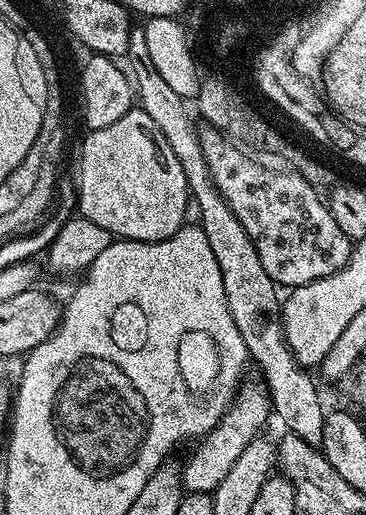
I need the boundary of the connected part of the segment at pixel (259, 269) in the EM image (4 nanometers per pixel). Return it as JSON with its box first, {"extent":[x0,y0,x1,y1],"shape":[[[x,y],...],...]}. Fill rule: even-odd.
{"extent":[125,25,326,446],"shape":[[[137,25],[135,39],[129,39],[129,47],[125,54],[125,61],[130,71],[140,108],[146,111],[151,119],[161,129],[173,155],[185,171],[188,192],[192,200],[197,203],[199,209],[200,226],[203,228],[211,250],[219,263],[223,277],[223,287],[227,305],[245,341],[246,349],[252,362],[256,362],[263,371],[266,388],[272,402],[272,408],[276,418],[279,417],[290,434],[303,438],[313,446],[320,446],[326,438],[324,419],[326,410],[321,405],[321,399],[317,393],[317,387],[311,379],[308,370],[297,364],[295,356],[283,337],[282,304],[278,297],[278,286],[265,271],[265,267],[258,258],[257,249],[253,241],[249,239],[245,227],[237,219],[232,209],[224,201],[224,197],[217,191],[216,185],[209,175],[208,164],[205,163],[204,152],[201,151],[198,126],[194,125],[186,100],[177,94],[158,74],[150,58],[149,45],[146,42],[143,26]]]}

